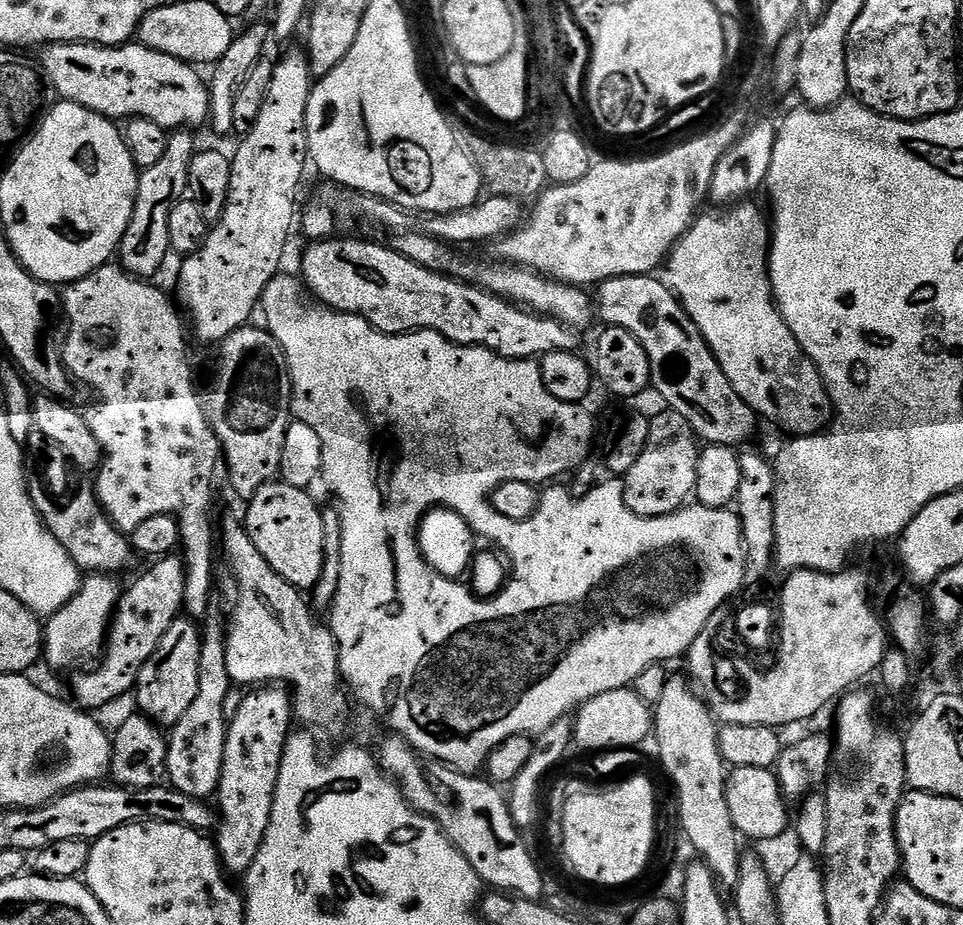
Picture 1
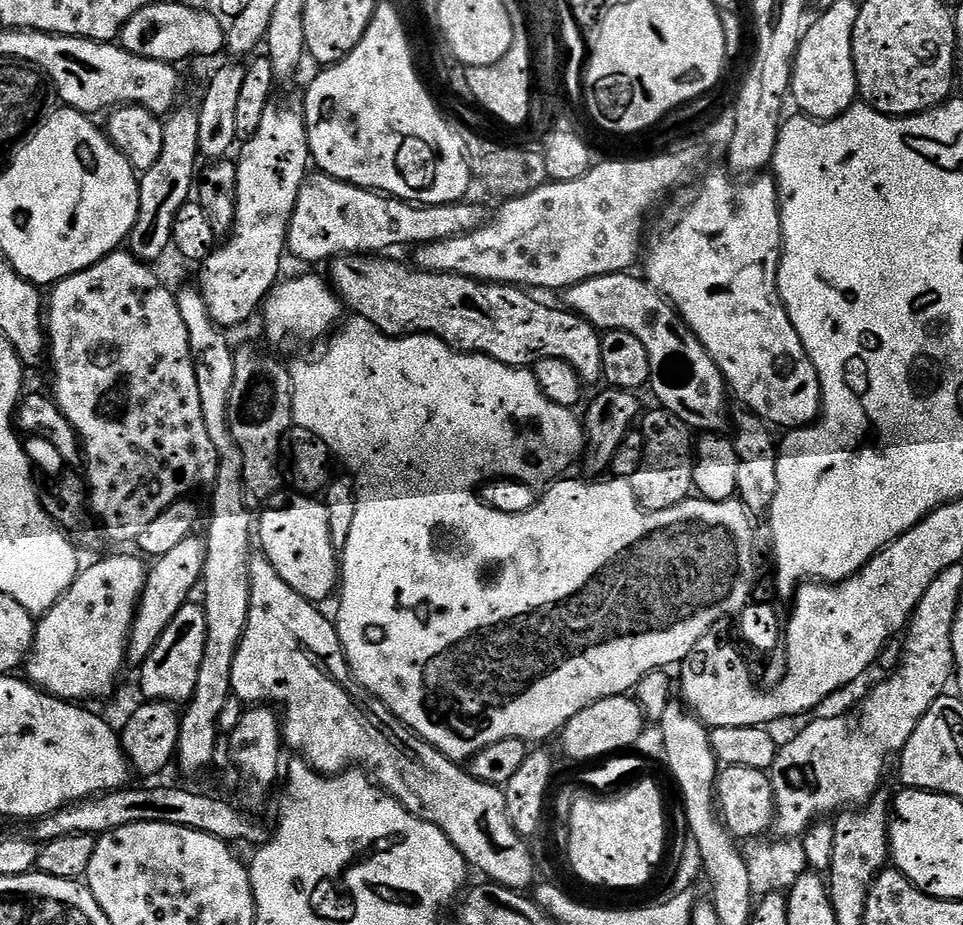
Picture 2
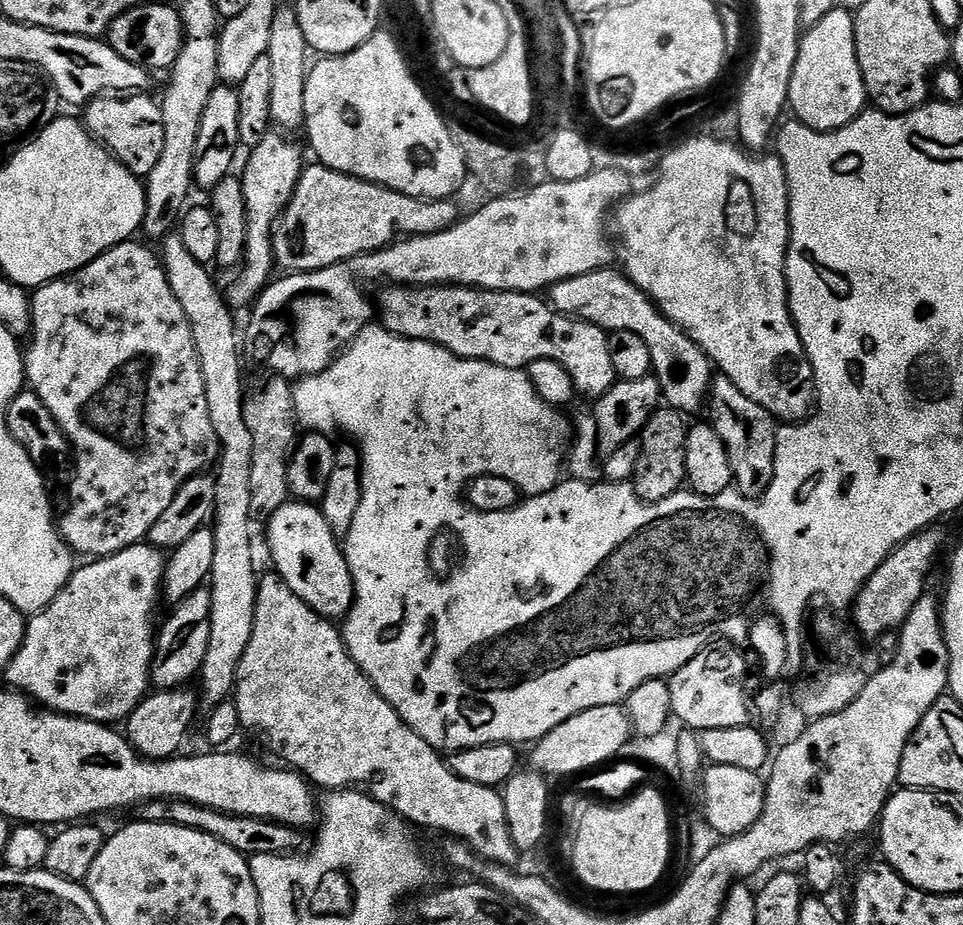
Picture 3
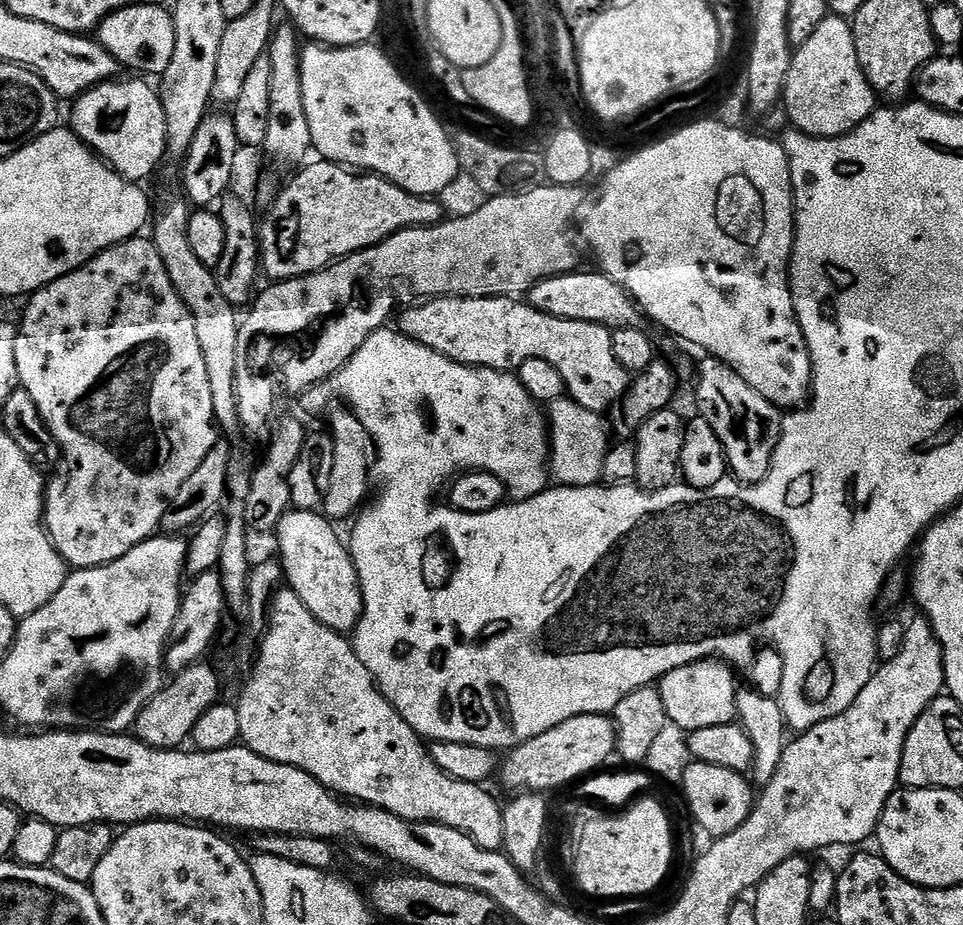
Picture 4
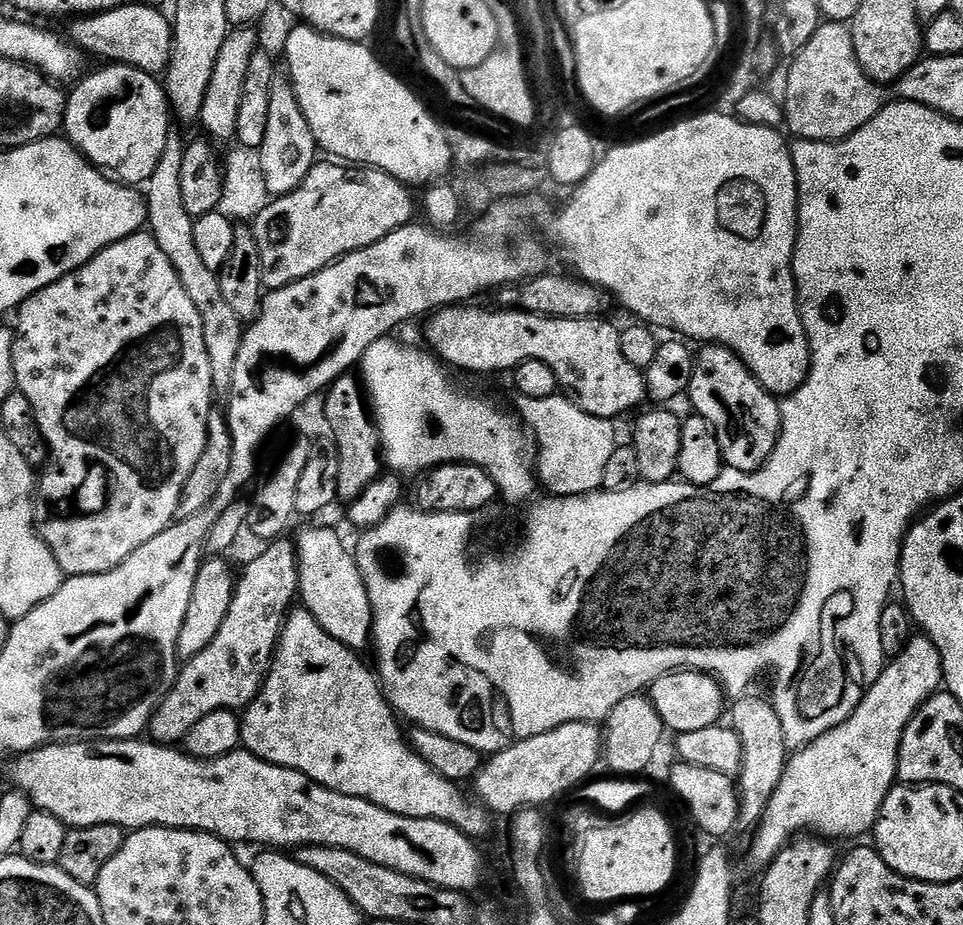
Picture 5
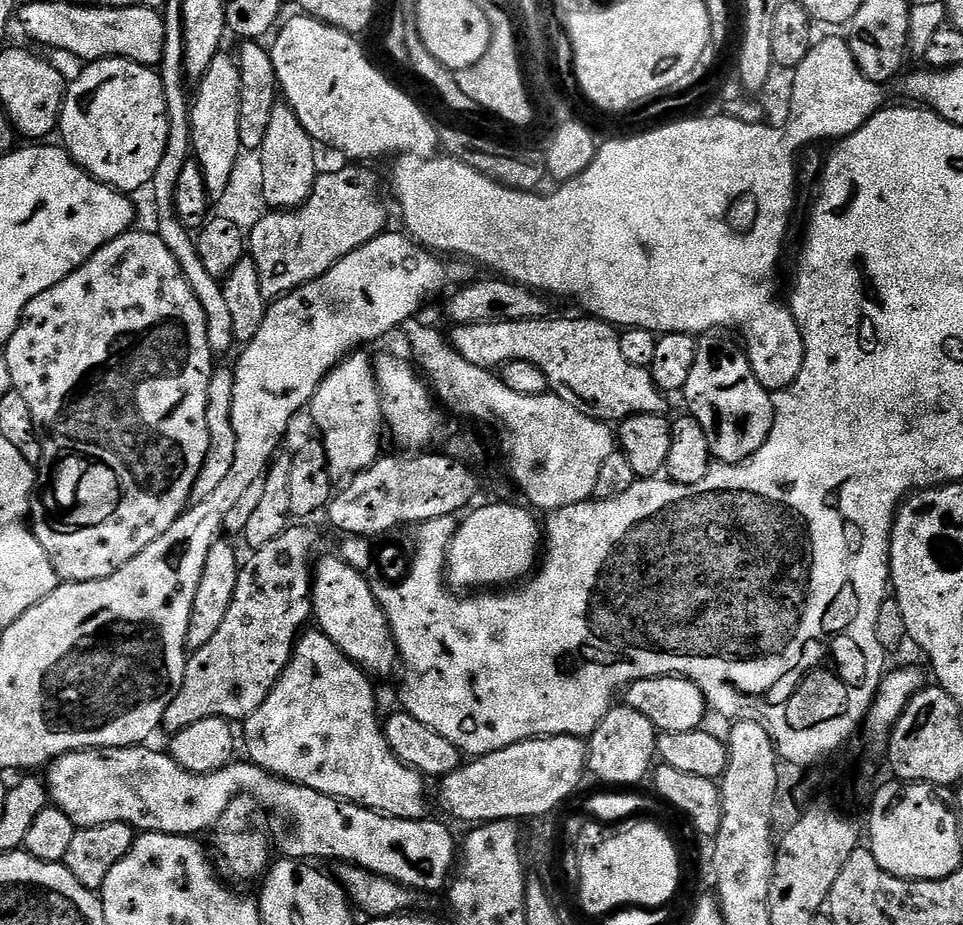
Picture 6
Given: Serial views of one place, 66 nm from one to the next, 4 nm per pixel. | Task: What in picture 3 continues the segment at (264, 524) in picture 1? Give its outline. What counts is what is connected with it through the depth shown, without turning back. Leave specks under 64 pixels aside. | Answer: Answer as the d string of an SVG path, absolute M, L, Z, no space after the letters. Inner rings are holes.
M289 499L288 503L282 505L267 520L266 528L268 548L272 551L273 562L276 563L275 575L320 616L333 622L347 616L352 609L356 591L341 541L327 525L321 509L312 502Z

